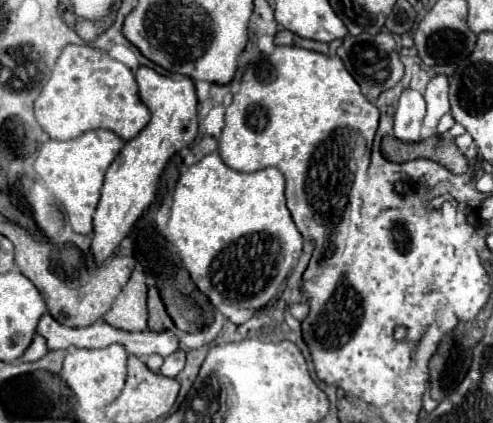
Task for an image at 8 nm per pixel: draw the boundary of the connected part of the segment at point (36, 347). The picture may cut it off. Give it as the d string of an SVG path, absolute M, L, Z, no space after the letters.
M36 334L34 340L32 340L32 344L30 344L30 348L28 348L26 354L22 356L22 362L36 362L36 360L40 360L44 354L48 354L46 340L44 340L40 334Z

